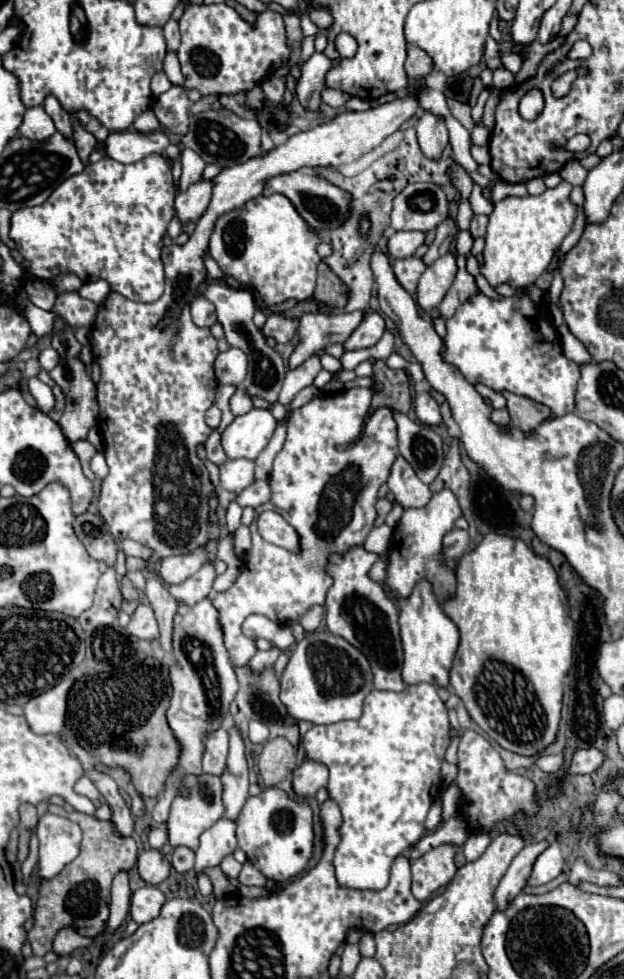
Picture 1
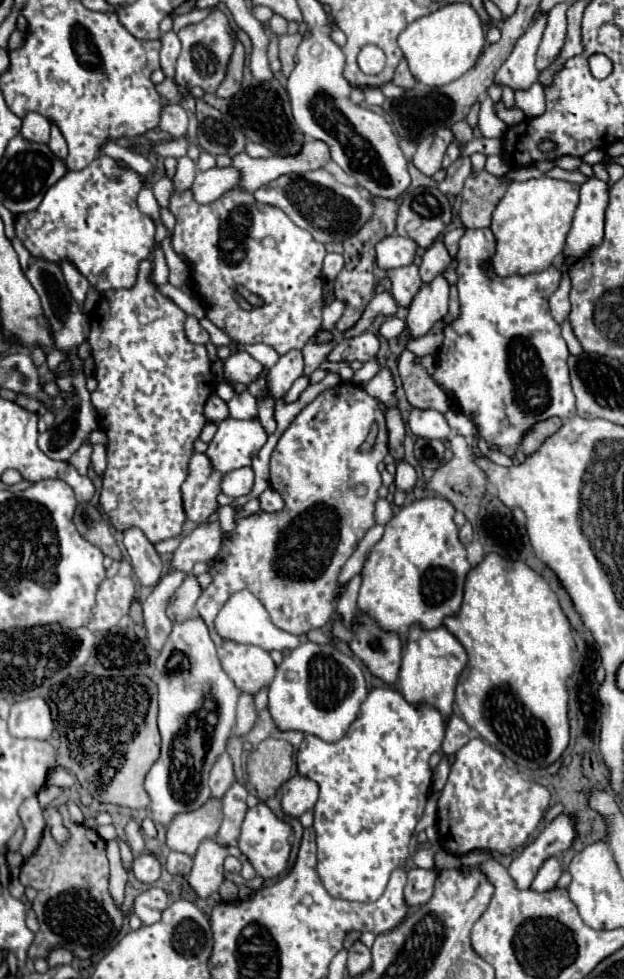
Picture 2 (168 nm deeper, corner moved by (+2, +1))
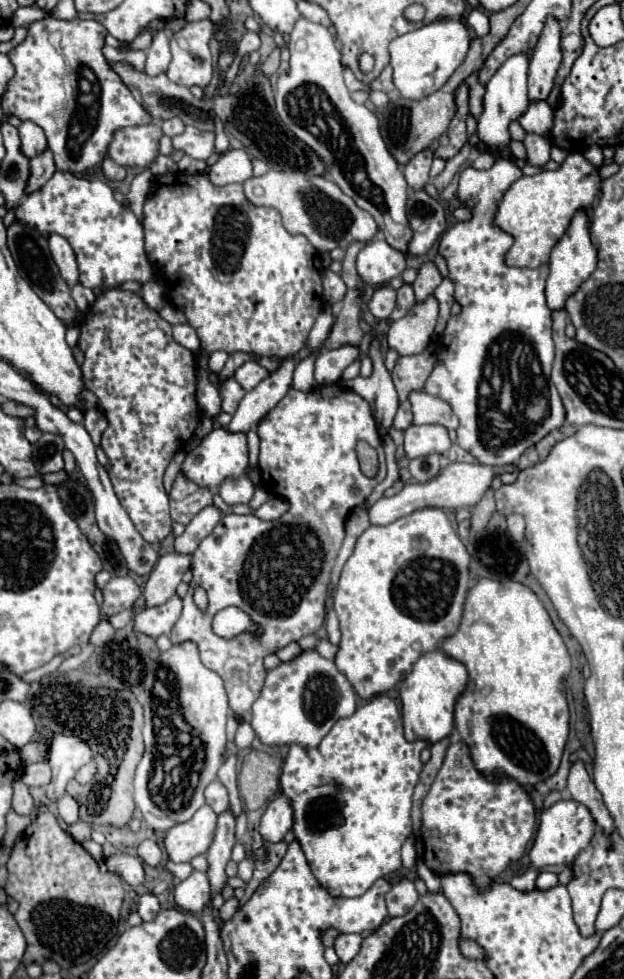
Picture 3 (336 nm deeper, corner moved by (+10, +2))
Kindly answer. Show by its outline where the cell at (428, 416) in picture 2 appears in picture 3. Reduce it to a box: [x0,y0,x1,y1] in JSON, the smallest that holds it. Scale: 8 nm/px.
[404,425,452,459]

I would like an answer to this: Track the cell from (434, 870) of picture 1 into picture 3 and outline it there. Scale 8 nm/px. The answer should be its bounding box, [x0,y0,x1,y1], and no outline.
[386,879,418,917]

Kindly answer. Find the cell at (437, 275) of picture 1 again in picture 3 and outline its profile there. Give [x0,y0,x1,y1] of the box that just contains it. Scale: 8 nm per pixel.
[388,297,438,355]

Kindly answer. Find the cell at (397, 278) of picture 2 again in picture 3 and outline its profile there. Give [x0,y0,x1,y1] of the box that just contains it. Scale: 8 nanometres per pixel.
[398,285,416,313]

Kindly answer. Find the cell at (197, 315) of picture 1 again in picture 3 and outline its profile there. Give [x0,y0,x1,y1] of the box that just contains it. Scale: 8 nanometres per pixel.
[174,325,200,351]

